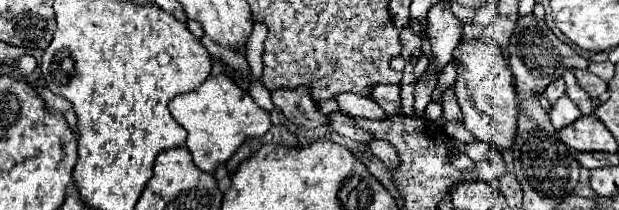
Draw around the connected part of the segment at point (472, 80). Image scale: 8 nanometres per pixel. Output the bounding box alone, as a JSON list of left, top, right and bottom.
[455,41,517,149]

